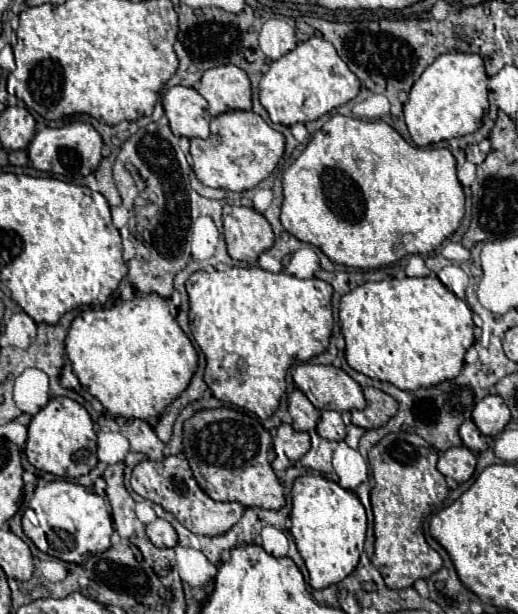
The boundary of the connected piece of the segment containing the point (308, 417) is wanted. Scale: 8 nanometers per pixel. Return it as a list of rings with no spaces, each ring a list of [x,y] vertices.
[[[298,388],[288,394],[288,412],[292,416],[292,428],[298,432],[308,432],[316,428],[316,422],[320,418],[320,410],[316,410]]]

